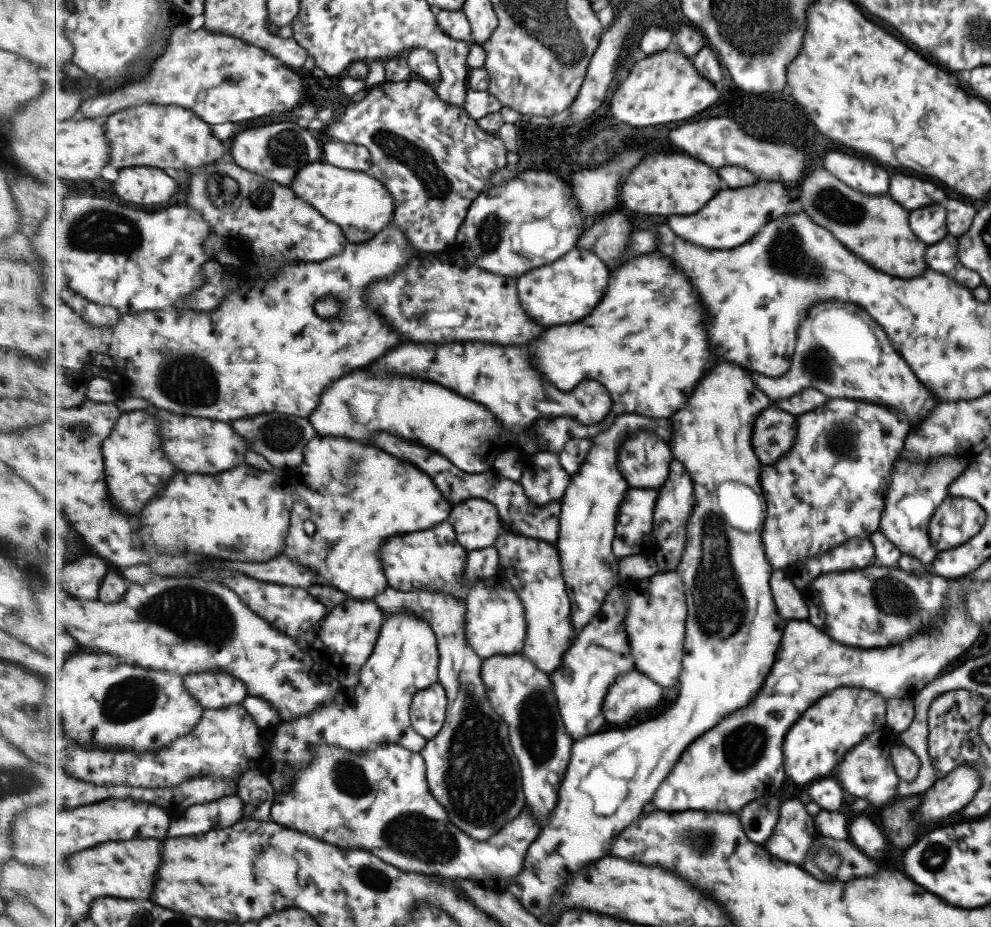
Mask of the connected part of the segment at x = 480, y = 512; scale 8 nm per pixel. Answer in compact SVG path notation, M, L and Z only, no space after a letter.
M473 498L454 505L448 521L455 526L457 538L468 551L495 546L503 532L504 520L492 502Z

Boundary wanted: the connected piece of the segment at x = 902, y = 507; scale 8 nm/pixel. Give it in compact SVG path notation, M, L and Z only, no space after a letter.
M945 455L927 463L907 463L896 459L889 485L884 495L885 508L879 518L878 531L899 549L900 555L916 559L921 565L927 567L938 554L937 549L929 542L927 528L930 515L948 495L948 485L957 475L963 472L971 460L969 456L953 459Z

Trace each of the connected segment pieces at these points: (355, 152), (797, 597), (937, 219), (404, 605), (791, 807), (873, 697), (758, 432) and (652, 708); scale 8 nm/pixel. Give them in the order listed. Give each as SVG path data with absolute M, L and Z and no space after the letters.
M329 142L325 146L325 160L341 168L351 168L370 172L372 156L367 147L345 144L345 142Z
M781 568L774 570L771 577L771 590L779 612L785 619L807 619L810 616L809 605L802 595L801 586L787 577Z
M939 204L909 212L909 228L927 244L939 242L945 236L945 210Z
M387 587L375 596L375 604L381 608L383 616L393 615L399 611L407 610L419 615L431 623L437 635L440 649L440 680L448 694L448 709L446 721L439 735L428 740L421 751L425 764L428 767L429 788L433 796L448 810L452 821L467 834L473 835L477 840L489 840L505 825L525 809L526 796L523 794L523 774L521 764L511 746L510 726L508 722L495 710L490 702L488 686L485 685L482 666L484 660L473 649L471 639L468 637L468 606L457 595L443 593L443 591L419 589L411 592L401 592L396 588Z
M783 800L781 815L773 836L764 843L769 853L781 860L798 865L803 864L817 830L813 828L813 816L809 814L808 805L799 800Z
M845 687L831 690L821 698L821 702L815 702L809 710L800 716L799 720L789 730L787 740L784 744L785 772L791 776L797 784L809 784L811 780L817 780L819 776L825 776L833 770L833 766L841 760L841 756L847 750L861 742L868 734L875 733L877 729L885 728L886 702L879 694L872 690L865 690L861 687Z
M771 406L760 414L756 423L753 445L757 457L765 466L777 465L791 453L800 430L798 415L785 412L779 406Z
M635 669L613 682L604 701L609 723L627 724L663 709L663 686Z

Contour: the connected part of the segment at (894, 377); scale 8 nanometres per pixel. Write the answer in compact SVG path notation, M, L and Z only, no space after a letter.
M837 299L817 301L817 304L813 305L812 312L809 312L804 322L801 322L801 327L799 349L787 374L783 374L779 378L769 378L768 375L761 374L753 369L748 370L753 376L753 380L757 382L757 386L774 402L791 398L801 393L805 388L813 387L829 399L856 399L866 403L877 403L877 405L899 411L905 419L909 419L910 426L922 422L929 415L929 411L935 407L935 400L931 398L928 388L915 378L911 368L893 348L885 331L872 319L868 311L859 305L843 301L838 302Z

